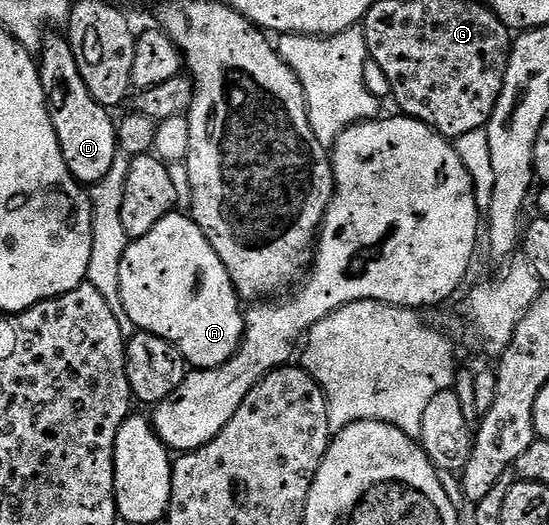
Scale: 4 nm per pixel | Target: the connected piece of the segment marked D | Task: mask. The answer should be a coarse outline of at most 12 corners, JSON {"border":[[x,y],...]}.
{"border":[[66,34],[37,52],[69,173],[101,181],[119,149]]}

